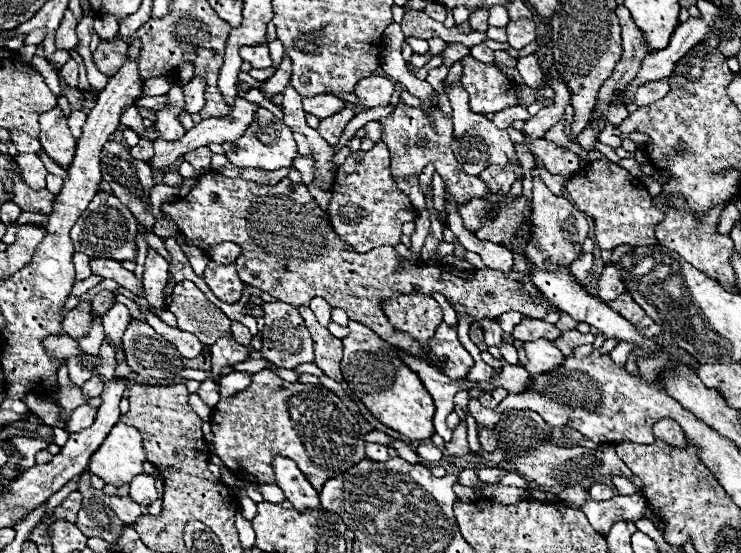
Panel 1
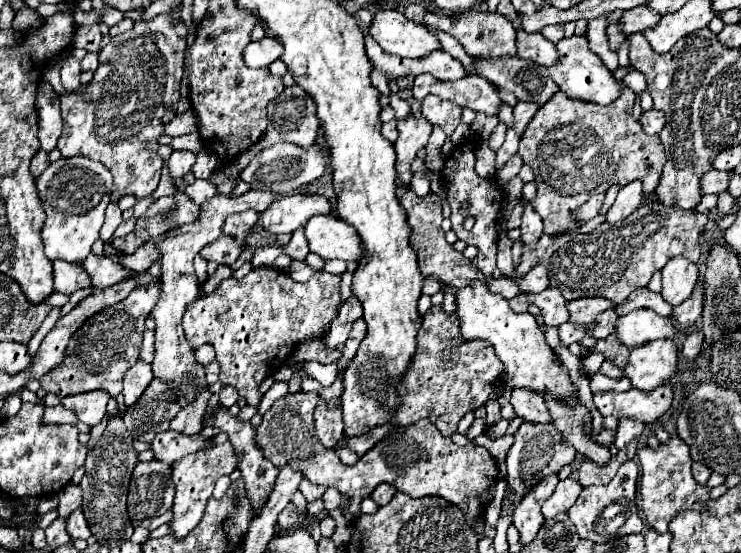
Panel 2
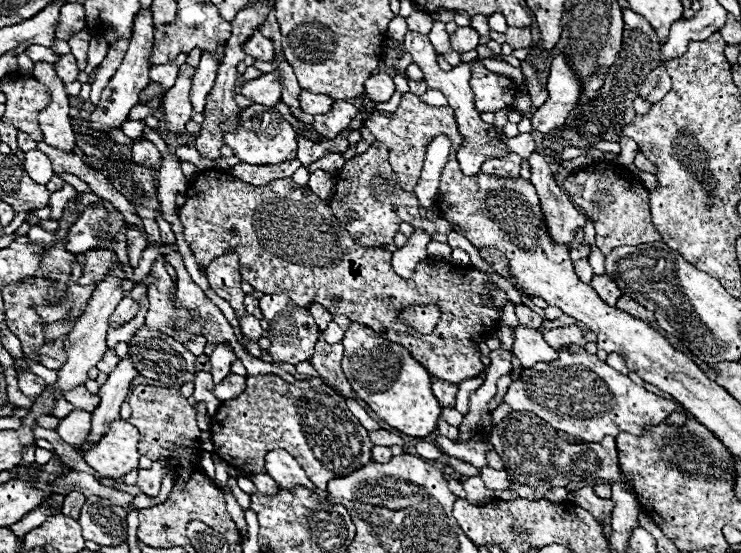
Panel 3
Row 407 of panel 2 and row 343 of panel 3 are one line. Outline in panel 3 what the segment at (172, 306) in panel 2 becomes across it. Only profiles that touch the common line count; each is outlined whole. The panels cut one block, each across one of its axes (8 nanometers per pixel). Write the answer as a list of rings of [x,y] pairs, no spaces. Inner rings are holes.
[[[156,260],[150,272],[156,276],[158,282],[148,288],[150,308],[146,314],[146,326],[176,338],[180,344],[186,344],[194,336],[200,336],[202,324],[198,320],[198,314],[176,306],[176,298],[168,296],[168,290],[174,286],[174,280],[166,272],[164,262]]]

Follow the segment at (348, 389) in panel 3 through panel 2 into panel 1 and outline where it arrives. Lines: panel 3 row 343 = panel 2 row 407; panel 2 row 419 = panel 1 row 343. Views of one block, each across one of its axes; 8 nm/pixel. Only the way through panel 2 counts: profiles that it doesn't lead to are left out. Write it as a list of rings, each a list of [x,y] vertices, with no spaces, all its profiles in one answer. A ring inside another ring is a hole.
[[[308,306],[298,308],[298,310],[300,310],[302,318],[306,320],[306,326],[308,326],[310,334],[312,334],[312,340],[314,340],[314,352],[316,352],[314,362],[316,362],[316,366],[318,366],[326,376],[330,376],[332,380],[342,382],[342,372],[340,372],[342,340],[334,338],[326,328],[322,328]]]

